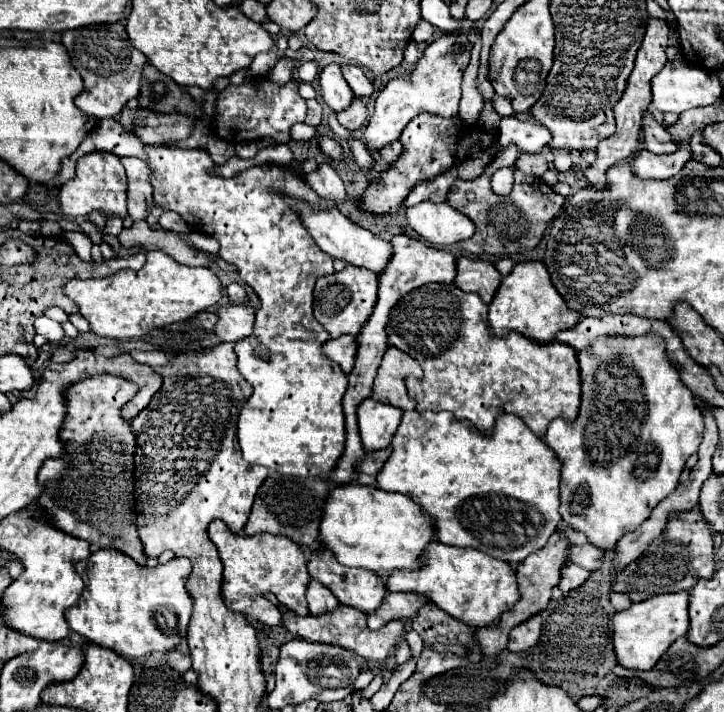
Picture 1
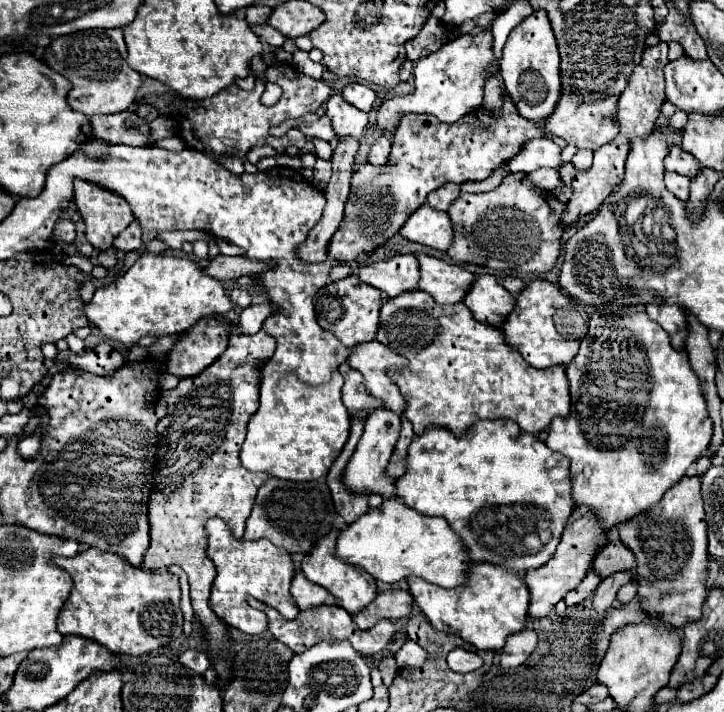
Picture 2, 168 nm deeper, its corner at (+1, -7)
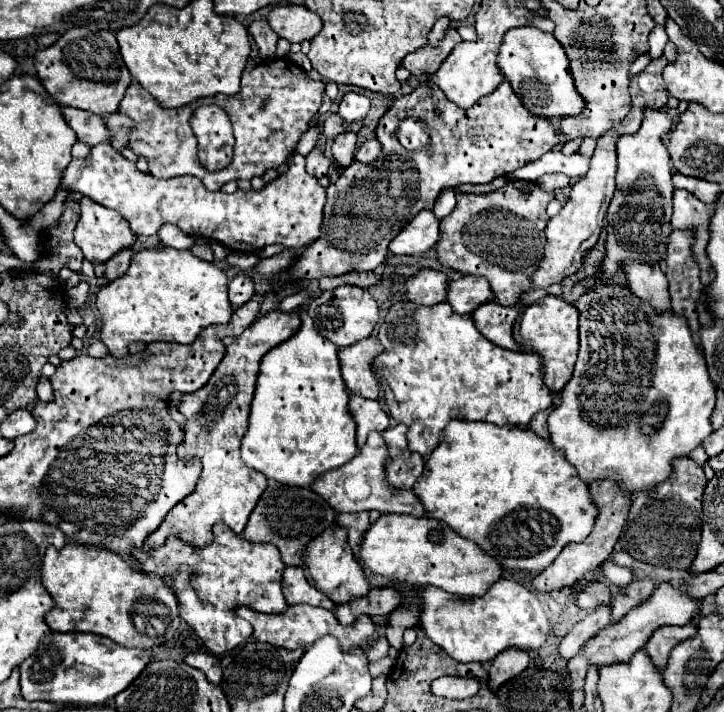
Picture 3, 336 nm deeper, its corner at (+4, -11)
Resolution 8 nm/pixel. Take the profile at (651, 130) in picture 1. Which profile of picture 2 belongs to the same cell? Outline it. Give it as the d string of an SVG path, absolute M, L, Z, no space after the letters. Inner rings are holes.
M672 146L668 150L668 156L664 158L664 166L666 170L672 170L672 172L680 172L684 176L696 176L696 172L700 170L700 162L688 154L686 150L682 150L680 146Z

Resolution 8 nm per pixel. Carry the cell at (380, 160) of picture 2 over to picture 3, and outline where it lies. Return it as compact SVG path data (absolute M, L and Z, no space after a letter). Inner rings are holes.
M371 138L371 140L365 140L365 142L357 148L355 160L363 162L363 164L369 164L369 162L373 162L373 160L377 158L377 154L379 154L379 142L377 142L377 138Z

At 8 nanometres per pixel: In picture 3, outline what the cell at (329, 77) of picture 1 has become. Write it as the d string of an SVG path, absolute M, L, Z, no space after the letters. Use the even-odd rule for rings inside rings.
M345 132L345 136L337 136L337 138L333 140L331 152L333 152L335 162L337 162L341 168L347 168L347 166L353 162L355 146L357 146L357 134L353 134L353 132Z

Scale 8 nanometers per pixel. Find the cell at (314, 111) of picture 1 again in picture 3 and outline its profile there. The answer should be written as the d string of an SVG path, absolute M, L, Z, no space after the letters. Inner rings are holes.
M331 114L327 120L325 120L325 124L323 124L323 134L327 136L327 138L335 138L335 136L339 136L339 134L343 134L343 132L359 132L361 130L361 122L353 122L353 124L349 124L349 122L345 122L345 120L341 120L337 114Z

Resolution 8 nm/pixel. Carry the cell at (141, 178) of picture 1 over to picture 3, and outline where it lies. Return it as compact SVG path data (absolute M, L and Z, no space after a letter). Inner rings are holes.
M131 250L131 252L119 252L117 256L113 256L113 260L109 260L109 262L105 264L105 266L107 266L105 278L107 278L109 282L113 282L113 280L117 280L119 276L123 276L123 274L127 272L129 264L131 264L131 258L133 258L133 250Z

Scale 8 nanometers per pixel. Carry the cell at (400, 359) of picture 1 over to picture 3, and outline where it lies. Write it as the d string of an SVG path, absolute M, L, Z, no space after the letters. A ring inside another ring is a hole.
M373 338L339 348L341 374L351 394L359 394L371 400L379 396L379 384L375 380L371 364L373 364L373 358L379 356L381 352L383 352L383 346Z

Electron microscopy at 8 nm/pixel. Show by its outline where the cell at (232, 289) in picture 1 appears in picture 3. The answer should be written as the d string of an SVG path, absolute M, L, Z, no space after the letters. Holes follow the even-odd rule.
M241 272L231 280L231 284L229 284L229 300L231 300L233 308L239 308L245 302L249 302L249 298L253 294L255 294L255 284L253 284L253 278L249 274Z

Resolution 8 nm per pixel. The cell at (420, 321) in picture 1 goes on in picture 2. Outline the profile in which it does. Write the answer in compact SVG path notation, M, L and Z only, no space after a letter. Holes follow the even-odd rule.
M422 290L406 292L382 304L380 328L378 328L376 340L384 342L394 352L406 356L410 362L408 368L404 368L402 372L390 370L390 378L398 384L402 396L408 402L404 416L412 422L416 434L424 432L426 426L436 424L452 430L456 436L464 436L470 430L470 426L474 426L478 420L510 418L520 426L524 434L538 436L557 416L570 415L572 403L566 368L552 366L552 368L538 370L530 366L514 348L504 344L504 336L500 336L498 328L478 322L472 310L464 302L454 304L454 312L450 314L446 306L436 304L428 292L422 292ZM392 306L394 306L394 314L396 314L394 318L400 334L392 334Z

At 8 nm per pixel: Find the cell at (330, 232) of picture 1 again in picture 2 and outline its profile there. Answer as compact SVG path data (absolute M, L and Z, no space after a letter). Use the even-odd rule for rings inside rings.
M396 254L356 268L356 276L362 282L378 288L390 298L408 290L416 290L418 274L418 260L412 254Z

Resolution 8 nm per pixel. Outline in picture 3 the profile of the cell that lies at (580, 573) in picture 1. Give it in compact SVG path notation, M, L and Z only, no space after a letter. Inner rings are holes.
M591 582L579 596L577 606L585 610L595 610L599 606L611 606L611 588L603 582Z

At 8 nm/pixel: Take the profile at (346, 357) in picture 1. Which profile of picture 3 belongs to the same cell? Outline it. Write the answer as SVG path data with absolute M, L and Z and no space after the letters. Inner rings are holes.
M351 396L351 414L357 420L357 444L363 448L371 432L383 432L389 426L389 416L383 412L379 402L363 396Z

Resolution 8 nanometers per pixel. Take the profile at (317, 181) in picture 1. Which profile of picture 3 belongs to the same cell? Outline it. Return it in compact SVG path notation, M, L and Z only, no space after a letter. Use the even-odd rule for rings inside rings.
M313 148L305 156L305 160L307 160L307 164L305 164L307 172L313 174L313 176L317 176L317 178L323 178L327 174L327 170L329 170L329 164L331 164L331 160L319 148Z

